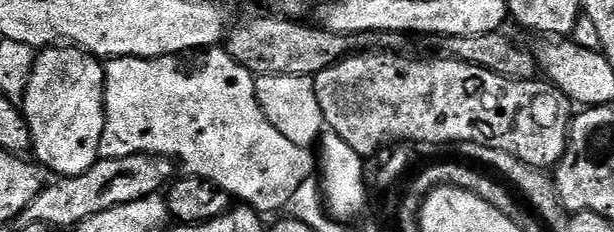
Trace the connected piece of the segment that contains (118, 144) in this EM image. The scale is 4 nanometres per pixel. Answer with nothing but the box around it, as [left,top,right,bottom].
[100,47,317,214]

